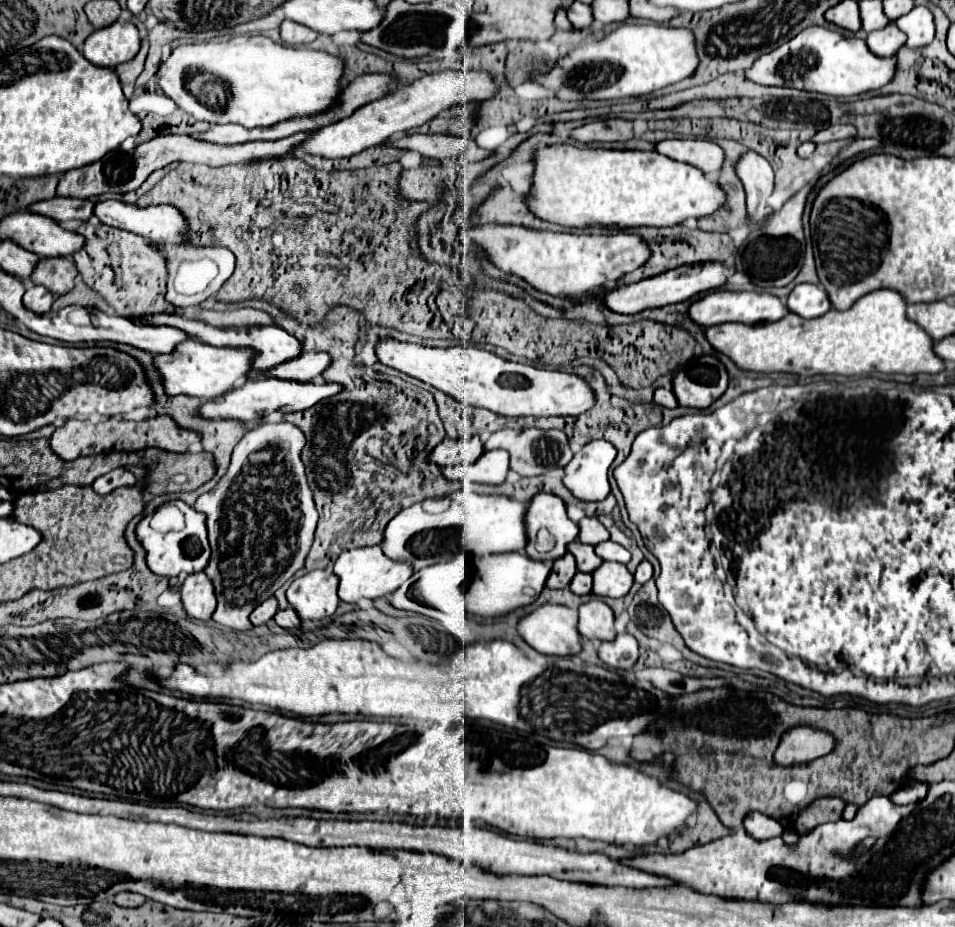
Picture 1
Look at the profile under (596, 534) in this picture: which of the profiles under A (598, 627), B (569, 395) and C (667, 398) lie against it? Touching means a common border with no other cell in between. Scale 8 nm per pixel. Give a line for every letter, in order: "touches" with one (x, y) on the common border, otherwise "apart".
A: apart
B: apart
C: apart

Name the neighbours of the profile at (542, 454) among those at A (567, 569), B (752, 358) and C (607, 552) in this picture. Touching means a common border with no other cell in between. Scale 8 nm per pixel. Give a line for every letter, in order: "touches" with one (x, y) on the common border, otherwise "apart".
A: apart
B: apart
C: apart

